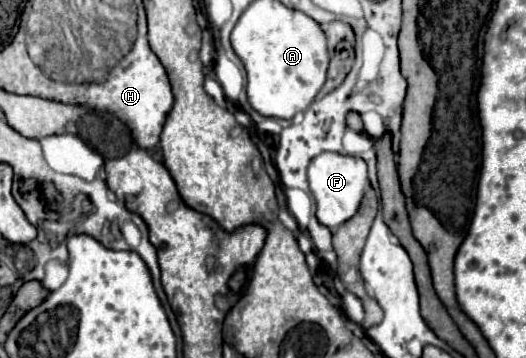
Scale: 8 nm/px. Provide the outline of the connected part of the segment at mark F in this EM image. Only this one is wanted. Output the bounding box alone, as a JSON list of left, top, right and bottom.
[307,152,369,228]

